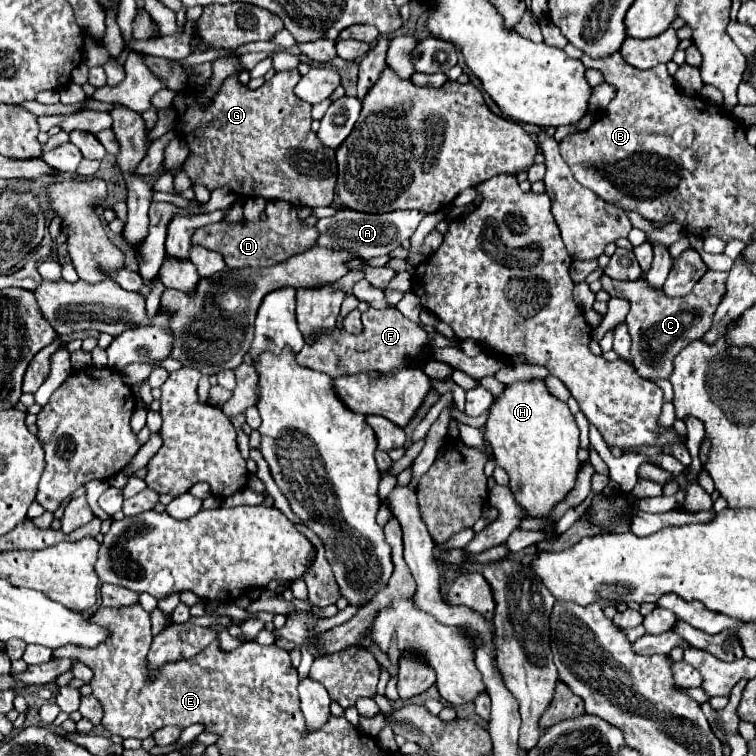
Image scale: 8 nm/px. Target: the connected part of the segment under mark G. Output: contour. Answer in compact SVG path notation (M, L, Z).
M297 69L279 71L275 77L263 83L259 89L249 89L239 81L239 71L229 75L209 105L201 107L197 95L175 93L173 109L179 117L179 137L189 145L191 155L183 163L183 171L189 175L191 183L203 185L209 191L225 187L239 197L265 197L269 201L281 199L295 207L329 207L335 195L337 163L335 151L325 147L317 133L311 129L311 105L301 101L293 89L299 83L301 73Z

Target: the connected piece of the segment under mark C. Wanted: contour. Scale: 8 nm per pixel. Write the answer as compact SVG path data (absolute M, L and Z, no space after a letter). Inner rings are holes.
M707 271L691 289L691 293L683 297L667 297L663 291L655 291L647 287L645 279L637 281L617 281L607 275L601 275L603 289L611 297L625 297L631 301L631 311L627 315L629 335L631 335L631 359L637 373L643 379L669 379L673 371L673 359L677 353L687 347L691 341L701 339L707 327L711 325L711 315L719 305L719 299L725 291L727 273L721 271Z

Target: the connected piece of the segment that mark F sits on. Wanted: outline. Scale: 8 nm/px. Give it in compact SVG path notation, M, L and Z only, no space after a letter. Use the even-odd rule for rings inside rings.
M369 307L363 313L363 331L361 333L347 333L345 329L333 327L333 329L321 329L319 333L313 335L313 343L305 343L303 349L297 353L299 363L303 363L305 367L311 367L315 371L323 371L327 375L331 375L333 379L337 377L349 377L349 375L357 375L357 373L391 373L395 369L407 369L407 367L421 367L425 365L425 361L429 359L429 333L419 325L413 323L411 319L407 319L399 309L395 307L387 307L387 309L375 309Z

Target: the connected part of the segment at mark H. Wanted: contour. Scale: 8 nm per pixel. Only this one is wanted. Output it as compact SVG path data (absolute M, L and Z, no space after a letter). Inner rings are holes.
M543 379L517 381L503 389L489 409L485 439L491 445L495 463L509 473L509 487L529 517L549 515L553 505L575 487L579 429L567 403L553 397Z

